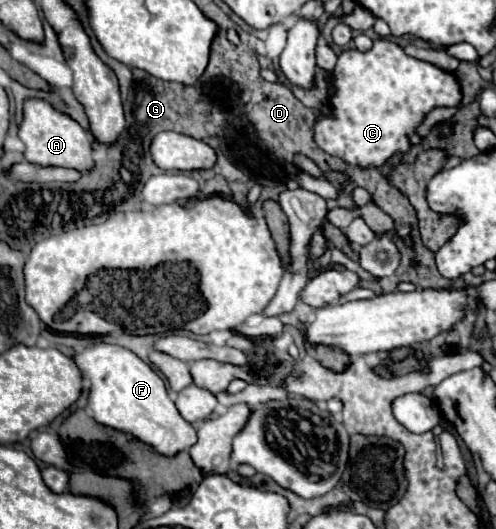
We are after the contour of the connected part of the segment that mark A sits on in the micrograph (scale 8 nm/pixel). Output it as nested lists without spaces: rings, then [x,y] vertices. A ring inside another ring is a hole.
[[[41,99],[25,101],[25,117],[19,127],[19,139],[25,143],[25,159],[39,167],[69,167],[77,171],[93,169],[93,143],[91,137],[67,115],[57,113]]]

